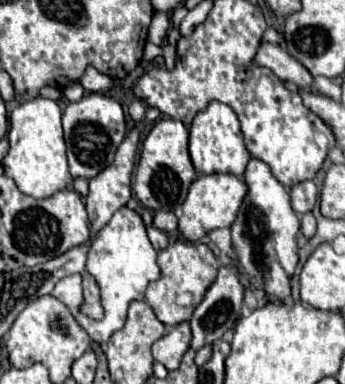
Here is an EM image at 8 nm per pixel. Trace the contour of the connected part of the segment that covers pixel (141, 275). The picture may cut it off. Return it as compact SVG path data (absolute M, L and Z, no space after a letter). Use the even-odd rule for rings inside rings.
M120 208L110 222L98 232L94 244L90 246L88 252L88 264L86 270L96 278L98 288L100 288L100 302L104 308L104 316L100 320L94 320L86 314L82 314L80 306L84 304L84 294L82 294L82 276L74 274L74 276L66 276L62 278L56 288L52 290L52 294L62 300L74 314L74 318L78 320L78 324L88 332L88 336L98 342L98 344L106 344L108 338L118 332L124 322L126 322L126 312L130 302L134 300L144 300L144 290L150 282L160 278L160 268L156 264L158 252L152 248L148 234L146 234L146 226L142 222L142 216L130 208Z

